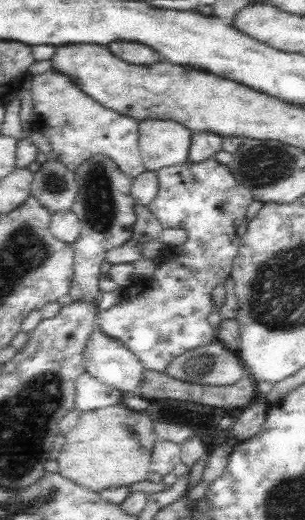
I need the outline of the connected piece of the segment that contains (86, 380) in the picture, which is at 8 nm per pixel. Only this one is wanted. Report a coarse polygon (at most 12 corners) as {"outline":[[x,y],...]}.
{"outline":[[87,373],[76,381],[75,409],[122,404],[125,393]]}

